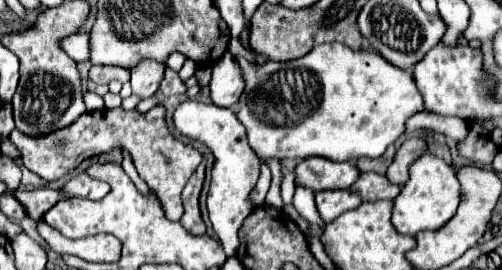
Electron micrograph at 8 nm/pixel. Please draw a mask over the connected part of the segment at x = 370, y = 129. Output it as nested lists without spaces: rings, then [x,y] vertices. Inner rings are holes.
[[[323,43],[295,61],[269,61],[261,67],[253,67],[247,59],[239,59],[239,63],[247,87],[237,103],[237,119],[245,125],[249,145],[261,159],[305,159],[317,155],[331,161],[357,161],[359,157],[381,157],[405,133],[405,121],[425,109],[413,73],[391,65],[377,51],[353,51],[343,43]]]

